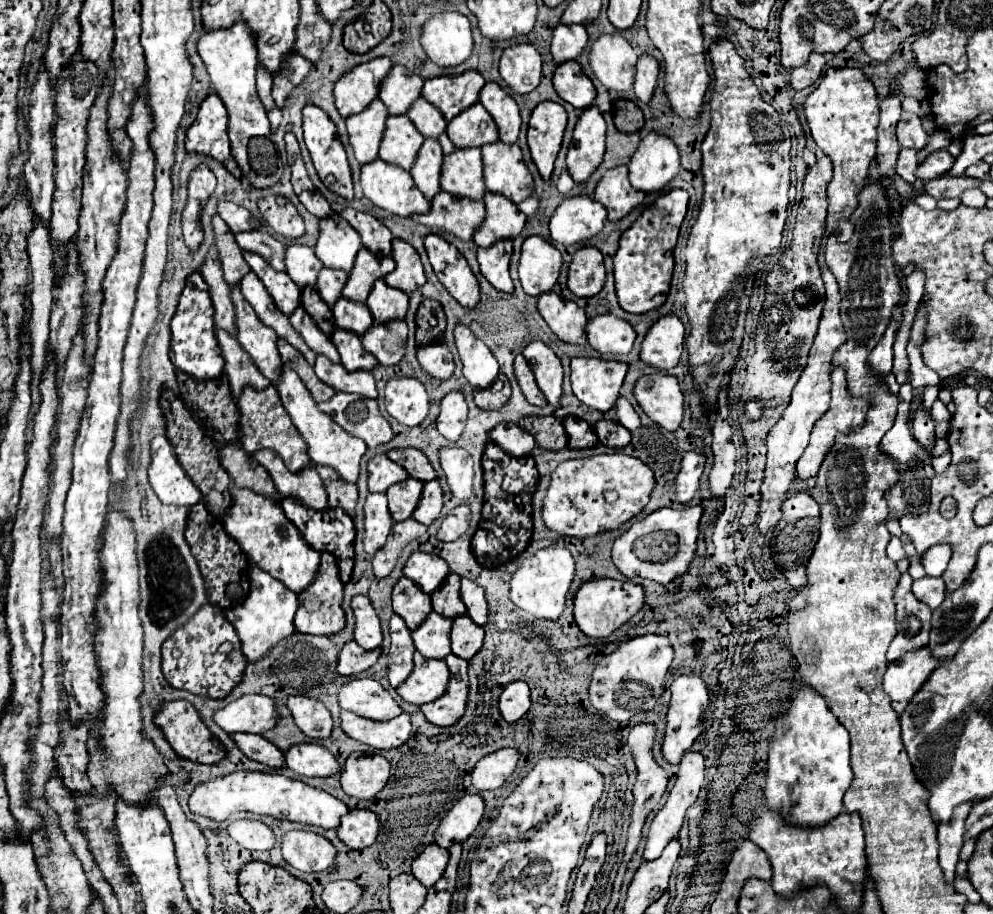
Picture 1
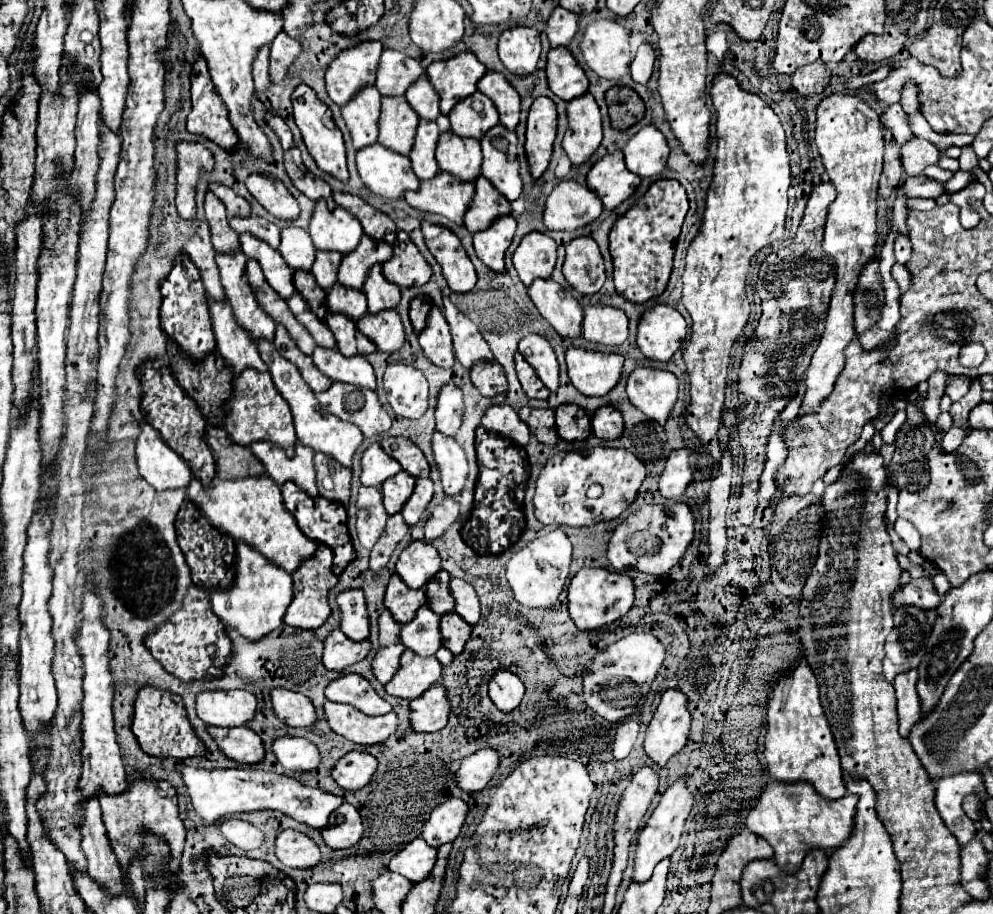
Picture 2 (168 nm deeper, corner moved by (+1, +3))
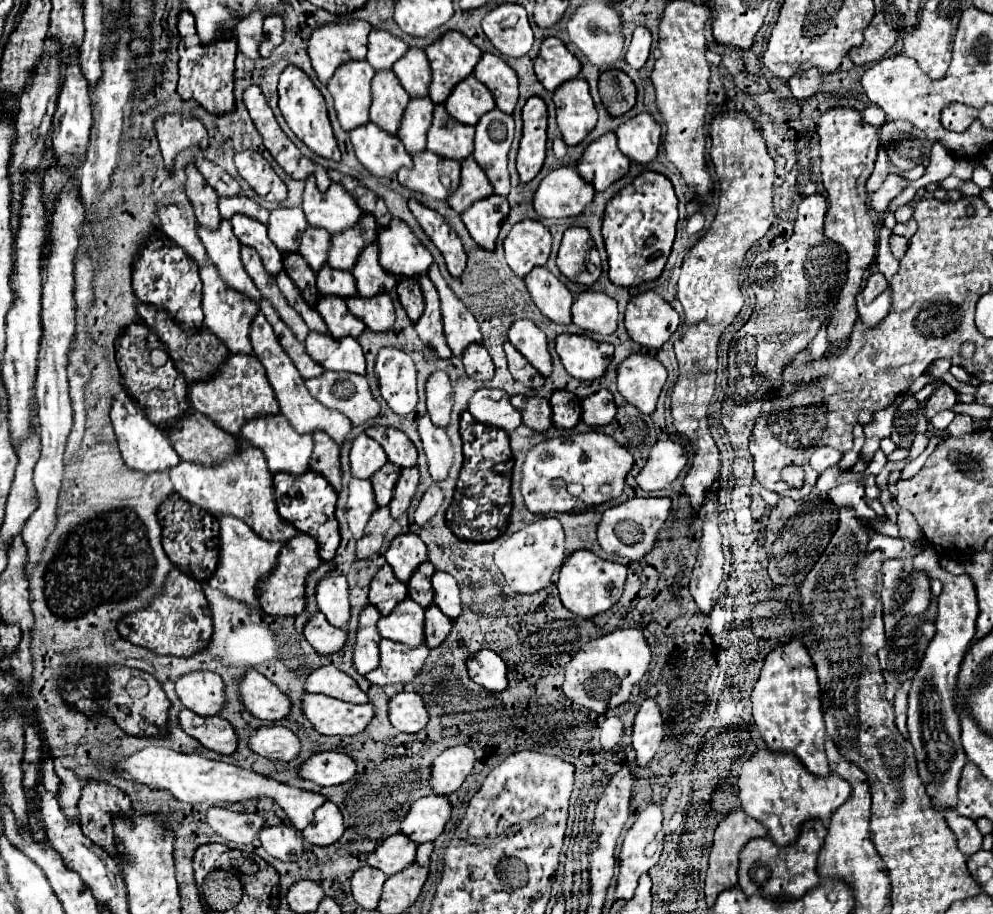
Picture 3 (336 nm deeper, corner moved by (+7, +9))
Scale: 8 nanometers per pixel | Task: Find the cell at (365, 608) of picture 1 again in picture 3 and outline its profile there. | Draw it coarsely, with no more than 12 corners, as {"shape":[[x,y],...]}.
{"shape":[[343,575],[317,583],[317,605],[333,627],[349,621]]}

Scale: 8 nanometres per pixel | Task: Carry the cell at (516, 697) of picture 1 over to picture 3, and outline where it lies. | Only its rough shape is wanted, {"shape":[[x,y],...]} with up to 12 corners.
{"shape":[[491,649],[469,655],[467,671],[493,693],[507,687],[507,667]]}

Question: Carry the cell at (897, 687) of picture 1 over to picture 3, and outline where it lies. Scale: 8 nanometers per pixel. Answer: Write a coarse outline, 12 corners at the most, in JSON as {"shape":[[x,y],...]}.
{"shape":[[903,683],[895,693],[895,725],[907,735],[907,693],[911,683]]}

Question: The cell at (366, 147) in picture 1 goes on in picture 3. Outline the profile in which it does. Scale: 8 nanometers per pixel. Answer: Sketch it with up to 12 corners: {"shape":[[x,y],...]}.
{"shape":[[345,61],[329,79],[341,127],[369,121],[371,79],[365,61]]}

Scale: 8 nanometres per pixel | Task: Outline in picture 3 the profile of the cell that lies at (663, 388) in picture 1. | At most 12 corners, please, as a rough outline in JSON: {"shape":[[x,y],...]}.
{"shape":[[631,353],[617,367],[619,393],[643,413],[655,403],[667,369]]}

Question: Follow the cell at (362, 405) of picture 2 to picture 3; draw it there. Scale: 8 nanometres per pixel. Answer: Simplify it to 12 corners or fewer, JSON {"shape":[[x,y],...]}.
{"shape":[[323,371],[305,385],[361,425],[379,415],[365,375]]}

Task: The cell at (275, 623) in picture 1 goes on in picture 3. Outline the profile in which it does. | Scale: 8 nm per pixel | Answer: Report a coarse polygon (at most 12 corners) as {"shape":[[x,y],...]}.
{"shape":[[237,517],[219,519],[219,563],[209,585],[259,605],[257,581],[281,543]]}

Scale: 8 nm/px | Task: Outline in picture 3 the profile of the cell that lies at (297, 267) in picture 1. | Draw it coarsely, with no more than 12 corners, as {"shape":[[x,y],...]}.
{"shape":[[301,207],[271,211],[267,231],[279,251],[297,251],[309,223]]}

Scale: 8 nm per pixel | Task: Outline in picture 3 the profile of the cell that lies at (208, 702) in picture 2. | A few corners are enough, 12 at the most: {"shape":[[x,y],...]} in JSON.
{"shape":[[189,671],[175,681],[179,701],[197,715],[219,715],[223,679]]}

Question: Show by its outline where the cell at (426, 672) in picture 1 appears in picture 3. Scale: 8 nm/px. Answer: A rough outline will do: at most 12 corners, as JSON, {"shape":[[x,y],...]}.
{"shape":[[379,641],[373,685],[409,683],[427,659],[425,645]]}

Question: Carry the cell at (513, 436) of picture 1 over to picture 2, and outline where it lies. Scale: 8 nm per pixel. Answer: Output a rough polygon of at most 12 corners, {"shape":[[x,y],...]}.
{"shape":[[507,405],[487,409],[483,427],[521,447],[531,431]]}

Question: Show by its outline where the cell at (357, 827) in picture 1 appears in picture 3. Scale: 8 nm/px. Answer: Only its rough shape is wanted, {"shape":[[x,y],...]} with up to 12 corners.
{"shape":[[325,801],[301,831],[313,845],[331,845],[343,835],[343,817]]}

